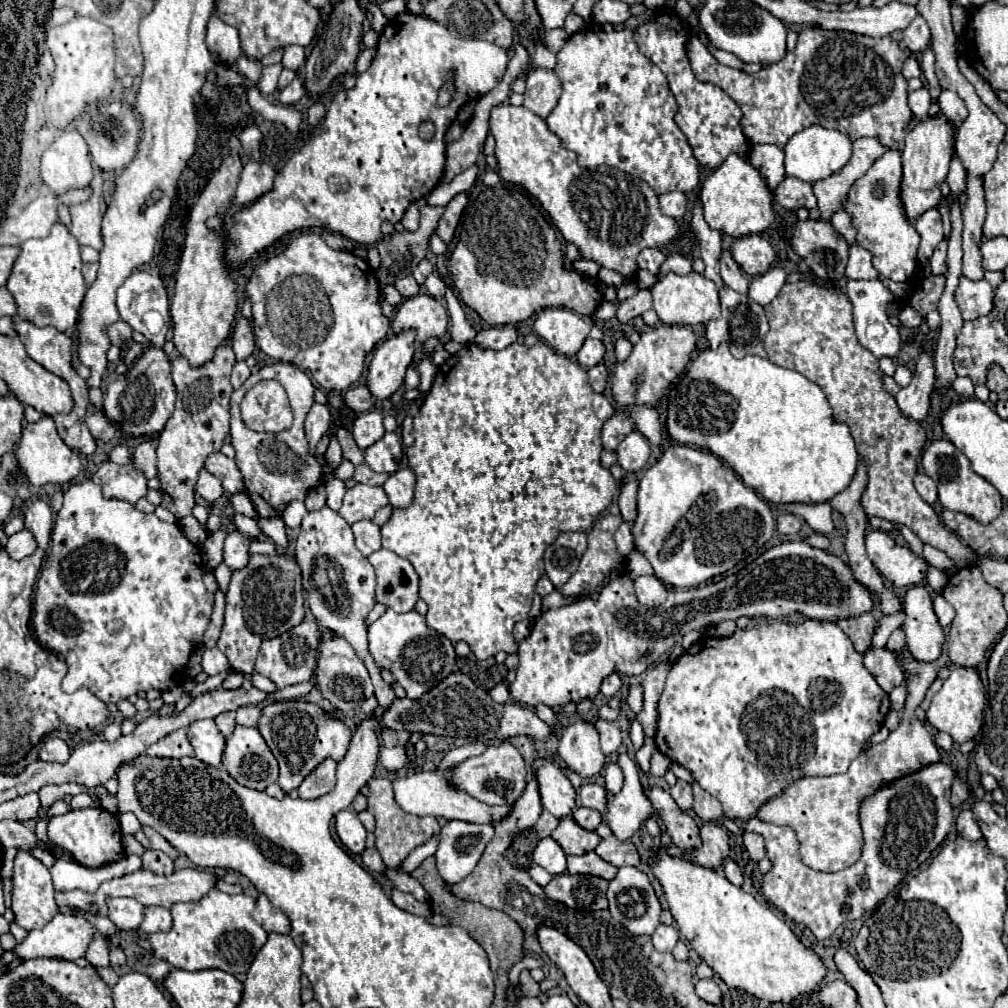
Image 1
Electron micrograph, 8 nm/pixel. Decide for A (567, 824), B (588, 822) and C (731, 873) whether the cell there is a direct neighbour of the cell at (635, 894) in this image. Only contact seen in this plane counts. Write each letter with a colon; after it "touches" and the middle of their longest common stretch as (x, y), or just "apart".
A: apart
B: apart
C: apart

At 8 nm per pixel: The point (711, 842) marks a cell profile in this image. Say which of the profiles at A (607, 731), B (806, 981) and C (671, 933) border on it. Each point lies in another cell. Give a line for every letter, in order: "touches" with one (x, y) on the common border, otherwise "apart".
A: apart
B: touches (702, 865)
C: apart

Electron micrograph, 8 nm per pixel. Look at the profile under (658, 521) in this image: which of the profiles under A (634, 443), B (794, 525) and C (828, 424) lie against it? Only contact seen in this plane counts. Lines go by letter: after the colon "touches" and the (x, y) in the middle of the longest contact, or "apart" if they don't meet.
A: touches (645, 468)
B: touches (775, 522)
C: touches (730, 468)

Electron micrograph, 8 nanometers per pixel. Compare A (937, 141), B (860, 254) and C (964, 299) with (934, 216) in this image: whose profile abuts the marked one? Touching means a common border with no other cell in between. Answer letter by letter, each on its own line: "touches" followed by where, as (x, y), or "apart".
A: touches (924, 212)
B: apart
C: apart

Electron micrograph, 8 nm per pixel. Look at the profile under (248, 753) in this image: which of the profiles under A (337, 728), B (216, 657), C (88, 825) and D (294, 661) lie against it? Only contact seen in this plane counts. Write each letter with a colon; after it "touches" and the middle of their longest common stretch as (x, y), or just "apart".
A: touches (270, 750)
B: apart
C: apart
D: apart

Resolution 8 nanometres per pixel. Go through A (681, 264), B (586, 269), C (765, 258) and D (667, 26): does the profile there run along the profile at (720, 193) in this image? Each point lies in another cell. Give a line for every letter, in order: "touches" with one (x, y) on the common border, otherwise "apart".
A: apart
B: apart
C: touches (746, 234)
D: touches (727, 156)

